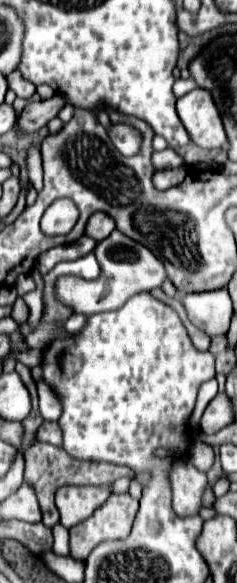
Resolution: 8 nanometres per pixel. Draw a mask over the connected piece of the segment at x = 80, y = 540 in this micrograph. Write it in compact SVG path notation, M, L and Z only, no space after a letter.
M127 492L113 494L107 504L103 504L89 520L69 530L71 556L83 562L99 542L129 536L137 508L139 502L133 500Z

